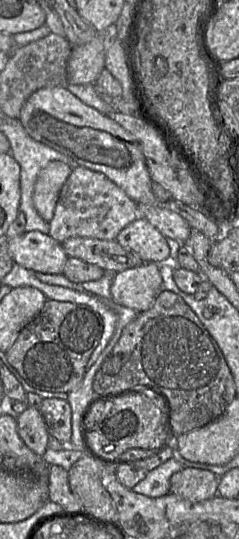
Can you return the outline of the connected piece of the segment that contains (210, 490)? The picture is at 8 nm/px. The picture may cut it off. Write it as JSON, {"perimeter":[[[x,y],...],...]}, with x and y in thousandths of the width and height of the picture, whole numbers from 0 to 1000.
{"perimeter":[[[774,866],[711,889],[711,915],[803,931],[837,931],[908,917],[921,883],[874,872]]]}

